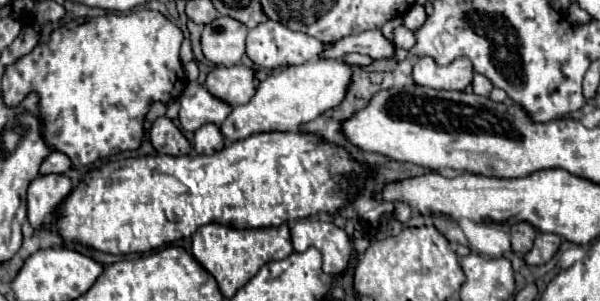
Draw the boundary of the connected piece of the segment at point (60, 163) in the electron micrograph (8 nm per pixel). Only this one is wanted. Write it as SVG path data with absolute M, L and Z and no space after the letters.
M54 150L40 166L40 174L66 174L70 170L72 162L66 154Z

